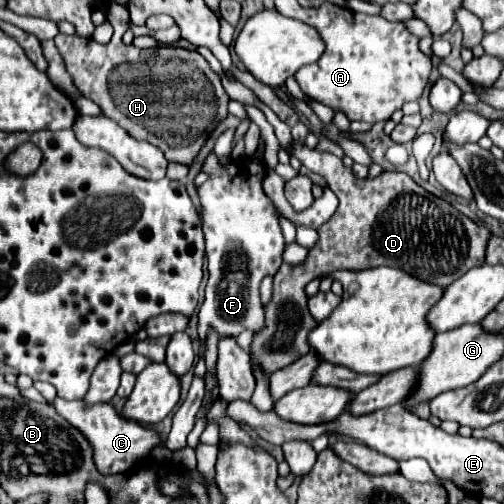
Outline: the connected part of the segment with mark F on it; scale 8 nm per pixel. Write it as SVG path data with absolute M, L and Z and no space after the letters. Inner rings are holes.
M209 154L205 162L201 164L201 172L209 176L205 184L197 188L199 200L201 200L201 222L203 222L203 234L205 234L205 256L207 256L207 270L209 270L209 282L205 288L205 302L199 310L199 320L197 320L197 332L199 332L199 342L203 346L203 354L194 367L194 375L203 377L206 373L205 365L205 345L209 330L217 332L217 338L237 338L243 330L251 330L257 334L265 326L265 312L263 304L259 298L259 284L265 276L273 276L279 266L281 266L281 256L285 250L285 240L281 234L279 218L275 214L273 202L267 198L263 192L263 180L265 180L265 164L259 160L253 160L251 156L243 156L239 160L231 160L229 164L221 164L217 154ZM239 252L241 256L233 258L231 254Z

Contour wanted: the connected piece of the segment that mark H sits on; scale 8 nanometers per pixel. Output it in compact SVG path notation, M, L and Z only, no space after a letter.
M111 2L111 8L117 12L113 10L111 14L115 18L115 34L109 44L103 46L93 38L81 36L55 36L55 46L65 62L65 70L77 90L99 104L101 112L123 126L135 140L157 146L167 162L191 164L209 132L227 116L229 96L223 90L219 76L195 50L177 46L139 50L135 46L125 46L121 36L129 12L117 2Z

